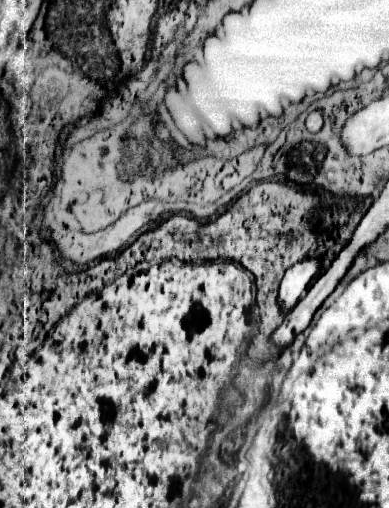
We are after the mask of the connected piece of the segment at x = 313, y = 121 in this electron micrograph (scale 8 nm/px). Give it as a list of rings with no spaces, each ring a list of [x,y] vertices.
[[[312,110],[312,112],[308,114],[308,118],[306,118],[306,130],[310,130],[310,132],[314,134],[316,130],[322,128],[322,122],[324,122],[322,112],[320,112],[320,110]]]

